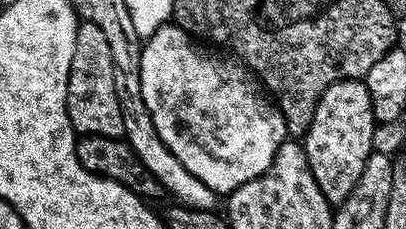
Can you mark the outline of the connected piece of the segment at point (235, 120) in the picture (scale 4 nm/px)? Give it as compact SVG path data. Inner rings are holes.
M174 24L157 28L157 32L153 32L153 36L142 43L141 97L145 100L145 108L149 108L149 116L153 120L153 128L157 128L157 136L161 136L165 148L169 148L169 152L173 152L173 156L177 156L177 160L181 160L183 167L193 176L197 176L197 180L204 182L212 192L216 195L223 194L222 196L227 196L230 195L231 191L236 190L238 186L253 180L257 176L261 176L269 168L273 156L279 150L279 145L288 137L287 125L281 116L279 107L275 105L274 101L269 100L266 89L261 85L259 79L255 77L254 73L247 69L246 62L235 56L226 58L223 55L226 53L223 52L210 54L203 46L206 45L200 44L187 31Z

